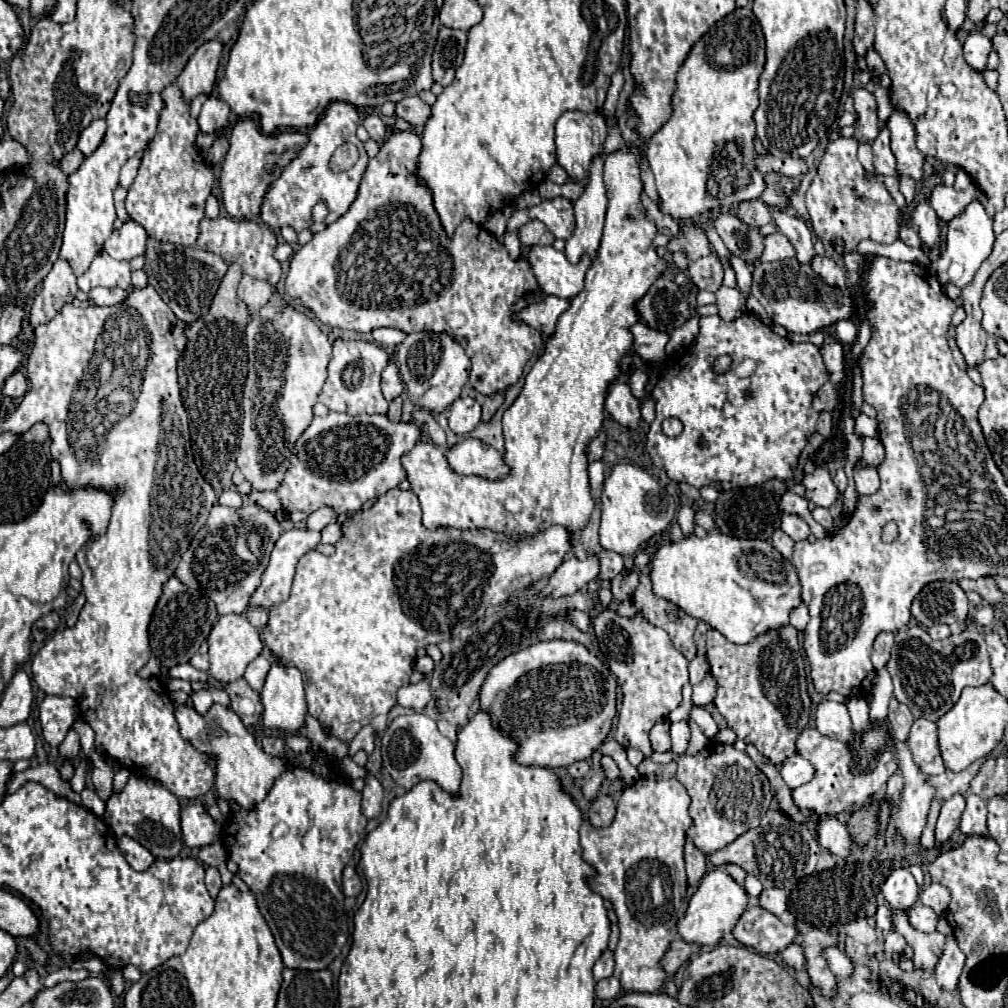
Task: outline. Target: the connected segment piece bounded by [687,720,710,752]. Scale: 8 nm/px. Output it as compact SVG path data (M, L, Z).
M687 720L689 728L691 728L691 740L689 740L689 752L701 752L705 746L709 746L709 738L705 738L705 734L699 730L699 726L693 720Z

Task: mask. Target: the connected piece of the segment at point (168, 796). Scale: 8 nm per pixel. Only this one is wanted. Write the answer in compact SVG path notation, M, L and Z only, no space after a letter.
M131 776L127 786L121 790L121 794L113 794L107 800L103 820L109 822L111 830L117 834L117 838L131 836L133 840L143 844L155 858L173 860L185 848L179 814L181 814L179 800L167 788L163 788L163 784L159 784L157 780L151 780L151 778Z

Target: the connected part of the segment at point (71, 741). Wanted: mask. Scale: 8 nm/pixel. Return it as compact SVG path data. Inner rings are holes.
M69 730L67 736L65 736L65 740L63 740L61 746L59 746L59 754L61 754L61 758L65 758L65 760L75 760L79 752L81 752L79 736L77 736L75 730Z

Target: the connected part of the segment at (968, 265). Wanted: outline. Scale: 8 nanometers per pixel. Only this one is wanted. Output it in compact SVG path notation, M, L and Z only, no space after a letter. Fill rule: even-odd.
M971 202L959 216L955 216L949 222L945 252L941 254L939 260L931 262L929 271L939 282L943 282L943 284L951 282L951 284L955 284L957 288L963 290L973 280L973 276L979 270L979 266L983 264L983 260L991 254L993 242L995 242L993 220L987 216L987 212L981 206L981 202Z

